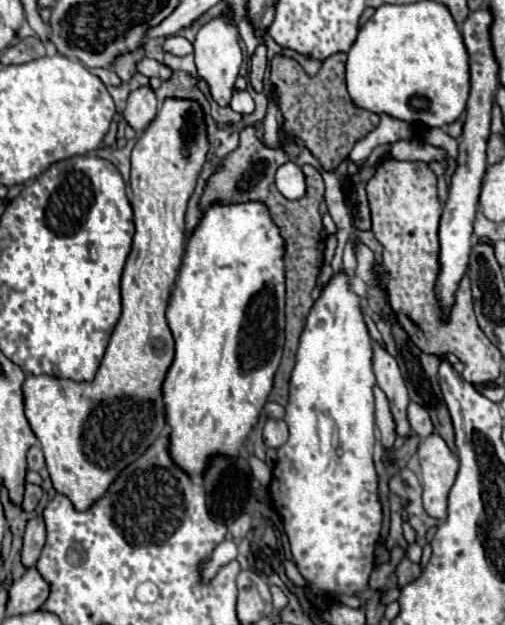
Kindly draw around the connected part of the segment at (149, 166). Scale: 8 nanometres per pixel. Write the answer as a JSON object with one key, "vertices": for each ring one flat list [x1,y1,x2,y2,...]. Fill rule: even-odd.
{"vertices":[[166,99,162,109,150,127,140,135,132,151,132,209,136,235,132,243,132,253,126,261,122,273,122,315,112,331,110,343,106,347,100,369,90,383,78,383,70,379,56,379,48,375,30,375,24,381,26,397,26,417,34,435,38,437,46,467,56,493,66,495,76,511,86,511,98,495,106,493,106,487,114,483,118,471,124,471,134,459,144,455,144,451,156,441,164,431,164,403,162,403,162,381,174,357,174,339,166,323,166,307,178,277,184,255,184,213,188,197,194,191,198,173,206,161,208,141,204,113,196,101,176,101]]}

